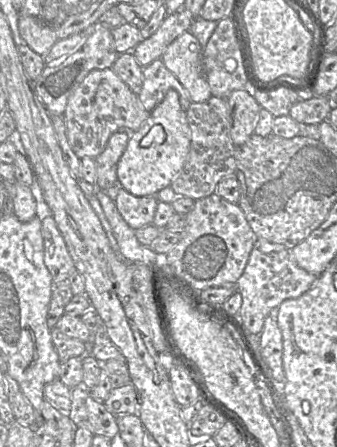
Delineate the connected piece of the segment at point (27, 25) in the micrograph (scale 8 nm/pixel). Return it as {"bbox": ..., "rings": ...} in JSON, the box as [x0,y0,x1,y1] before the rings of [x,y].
{"bbox":[18,17,59,57],"rings":[[[21,17],[18,23],[19,34],[26,45],[42,57],[59,40],[55,28],[36,17]]]}

